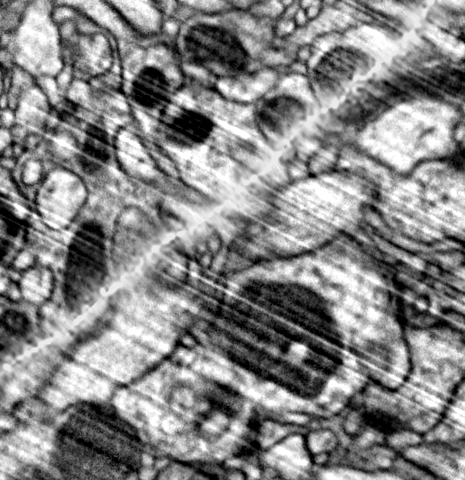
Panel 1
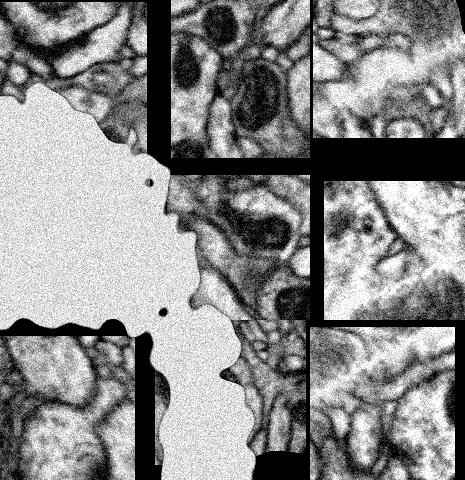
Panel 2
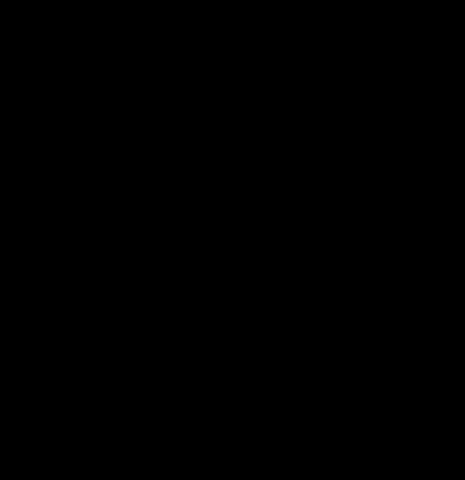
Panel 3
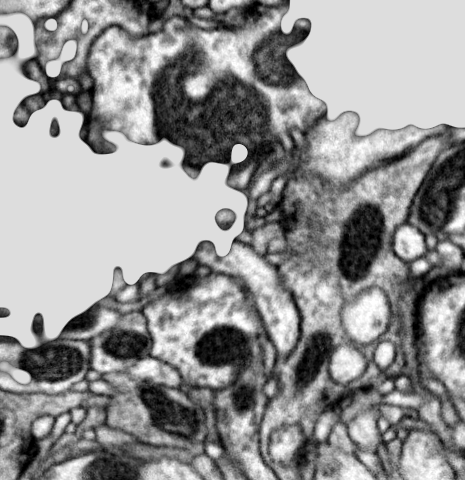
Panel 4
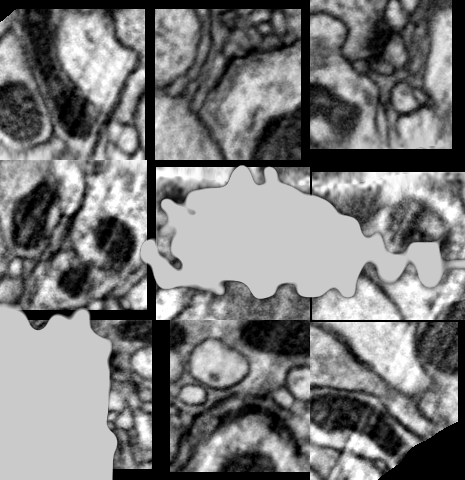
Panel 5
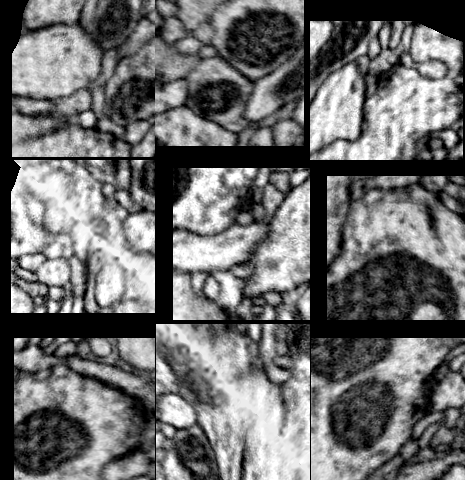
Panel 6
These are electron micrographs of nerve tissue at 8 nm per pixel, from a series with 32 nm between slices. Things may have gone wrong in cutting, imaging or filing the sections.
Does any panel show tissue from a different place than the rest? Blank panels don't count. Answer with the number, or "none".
none

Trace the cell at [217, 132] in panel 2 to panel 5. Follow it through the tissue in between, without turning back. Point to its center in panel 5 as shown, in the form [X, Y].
[71, 181]

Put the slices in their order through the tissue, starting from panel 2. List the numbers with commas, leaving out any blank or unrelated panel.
2, 1, 5, 4, 6

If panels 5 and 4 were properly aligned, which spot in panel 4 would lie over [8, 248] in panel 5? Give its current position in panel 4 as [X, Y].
[192, 448]

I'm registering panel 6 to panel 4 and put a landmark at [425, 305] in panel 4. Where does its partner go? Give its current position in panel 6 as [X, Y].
[124, 401]

